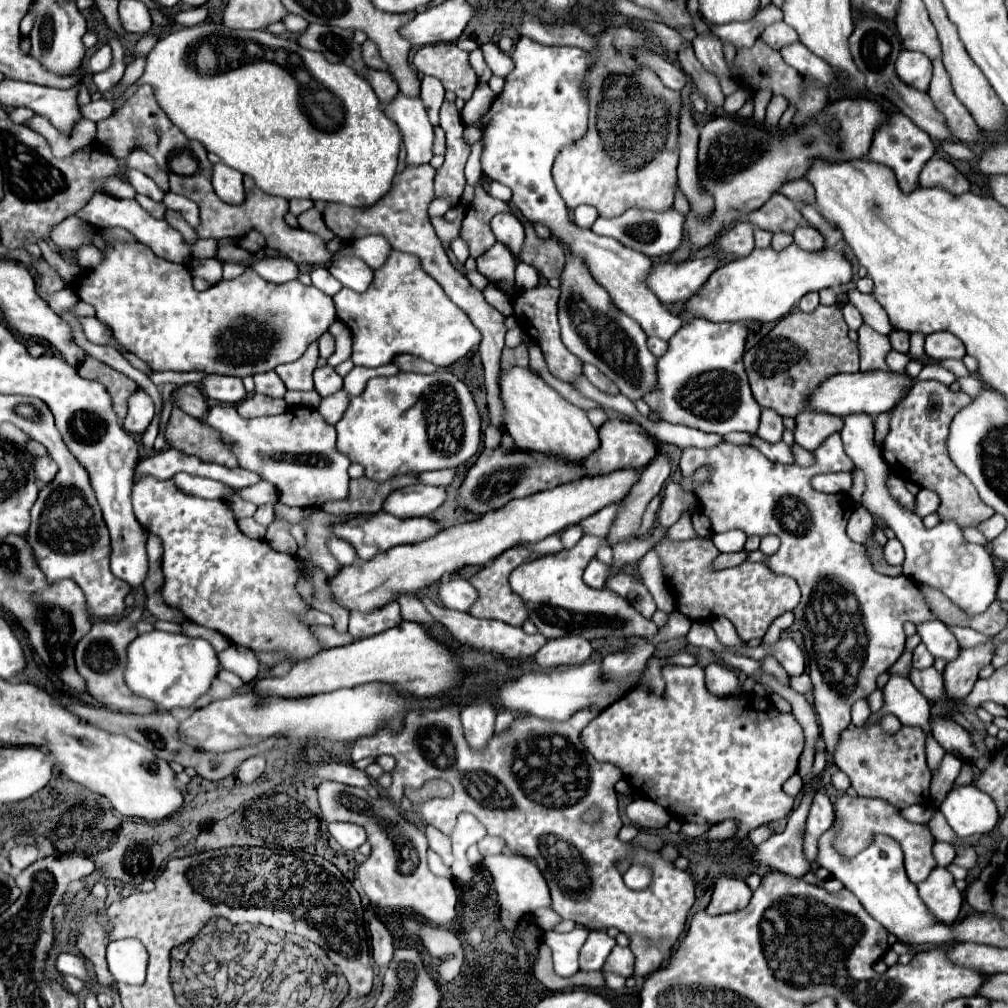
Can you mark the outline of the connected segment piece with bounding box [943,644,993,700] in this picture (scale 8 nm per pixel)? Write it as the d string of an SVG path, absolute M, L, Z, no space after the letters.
M985 644L981 648L961 650L959 658L947 662L947 668L943 672L945 696L949 700L963 700L977 682L977 672L991 662L991 656L993 646Z

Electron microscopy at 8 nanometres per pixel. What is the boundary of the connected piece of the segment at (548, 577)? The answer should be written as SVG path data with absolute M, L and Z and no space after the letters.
M583 536L577 546L571 550L563 550L559 554L549 554L545 558L537 558L513 570L509 584L515 594L519 594L529 610L531 622L537 630L553 640L563 636L581 636L585 640L597 638L631 638L631 636L653 636L659 628L643 618L627 600L613 594L611 590L593 590L583 582L583 572L597 550L607 546L607 538Z

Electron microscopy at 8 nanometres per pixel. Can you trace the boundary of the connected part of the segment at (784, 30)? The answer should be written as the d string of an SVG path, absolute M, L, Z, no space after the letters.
M775 22L775 24L767 26L767 30L763 30L763 34L759 38L763 42L767 42L775 50L779 50L779 48L783 48L783 46L799 40L797 32L791 26L787 26L785 22Z

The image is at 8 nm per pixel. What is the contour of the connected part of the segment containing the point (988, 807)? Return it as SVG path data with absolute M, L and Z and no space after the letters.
M971 784L951 788L939 810L959 836L989 834L999 820L993 798Z

